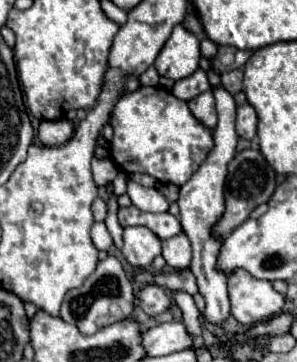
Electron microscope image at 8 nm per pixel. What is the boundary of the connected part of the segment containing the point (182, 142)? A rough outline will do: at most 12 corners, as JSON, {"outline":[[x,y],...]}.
{"outline":[[141,86],[113,108],[111,158],[183,186],[213,148],[187,102]]}

